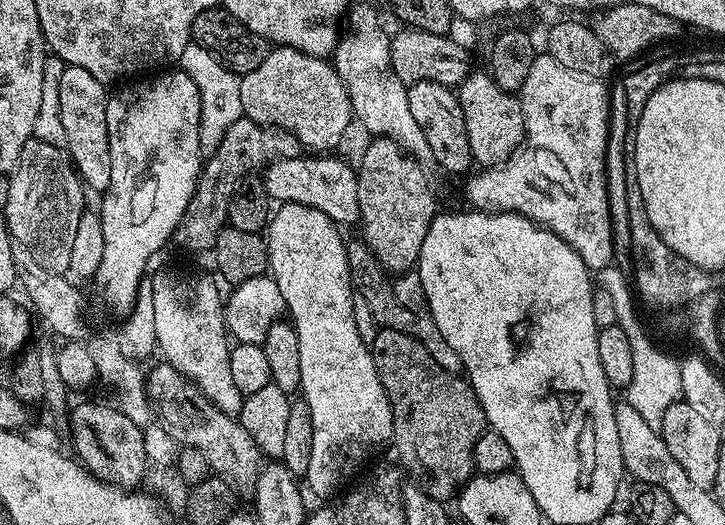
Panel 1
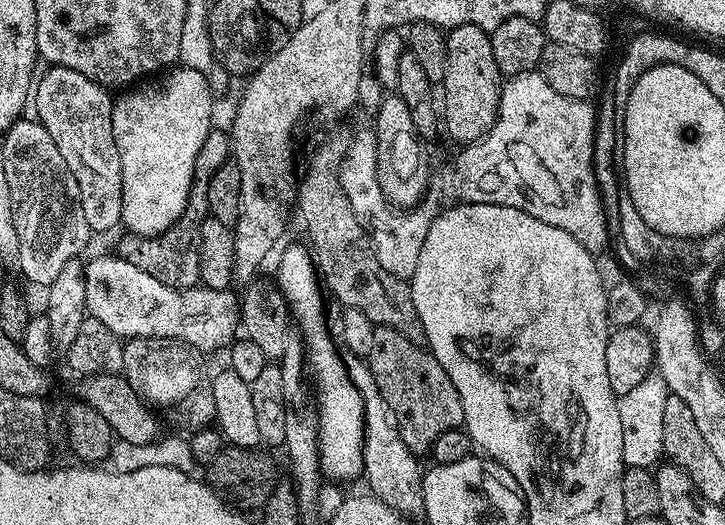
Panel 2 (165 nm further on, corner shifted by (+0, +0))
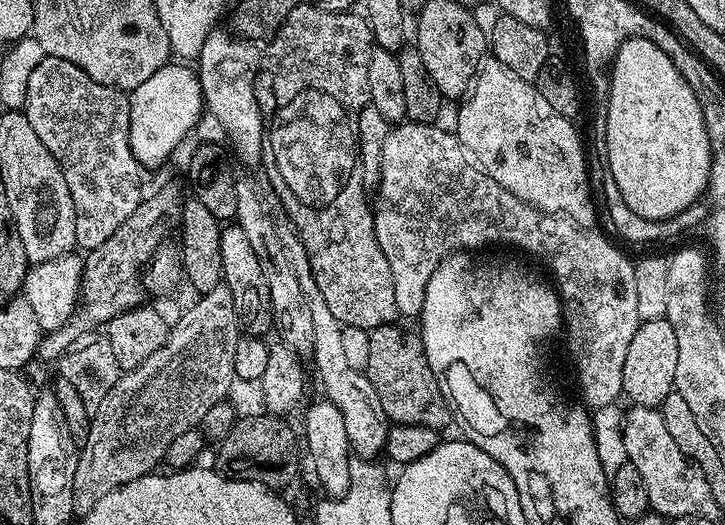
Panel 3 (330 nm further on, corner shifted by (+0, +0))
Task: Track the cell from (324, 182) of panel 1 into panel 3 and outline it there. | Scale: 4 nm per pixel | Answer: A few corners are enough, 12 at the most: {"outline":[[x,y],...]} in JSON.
{"outline":[[435,123],[380,144],[374,230],[400,316],[461,250],[552,271],[589,409],[621,399],[635,263],[498,186]]}

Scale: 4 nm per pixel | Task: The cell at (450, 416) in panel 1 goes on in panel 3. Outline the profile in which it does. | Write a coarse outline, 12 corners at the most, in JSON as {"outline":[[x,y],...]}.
{"outline":[[369,331],[366,371],[392,424],[444,430],[452,408],[420,333]]}

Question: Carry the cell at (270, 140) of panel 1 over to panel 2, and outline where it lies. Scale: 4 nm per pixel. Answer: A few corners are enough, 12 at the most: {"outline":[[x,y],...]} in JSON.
{"outline":[[227,131],[198,150],[186,210],[162,234],[124,234],[118,254],[171,288],[200,284],[208,179],[230,156]]}

